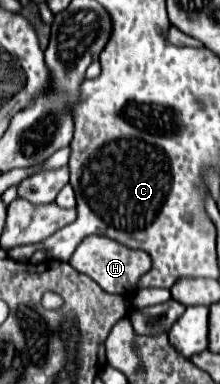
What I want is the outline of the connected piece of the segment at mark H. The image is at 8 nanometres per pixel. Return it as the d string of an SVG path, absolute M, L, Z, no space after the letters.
M89 236L89 238L85 238L77 246L77 250L69 258L69 262L77 272L87 274L89 278L93 278L105 292L121 294L121 296L133 296L137 280L151 268L151 258L149 258L147 252L127 248L127 246L115 242L107 236Z

